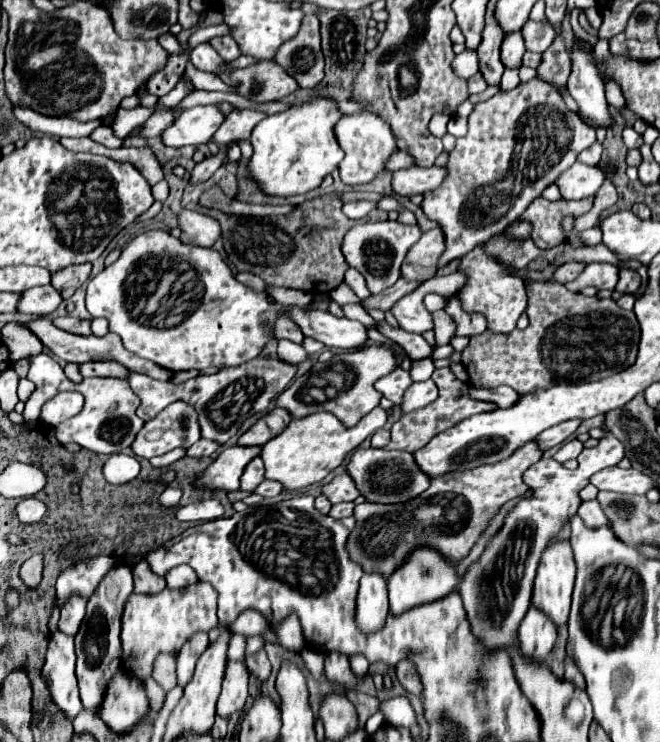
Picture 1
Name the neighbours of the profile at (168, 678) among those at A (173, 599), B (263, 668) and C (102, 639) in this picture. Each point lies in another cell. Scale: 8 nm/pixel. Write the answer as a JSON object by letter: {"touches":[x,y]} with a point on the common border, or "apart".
{"A":{"touches":[157,657]},"B":"apart","C":"apart"}

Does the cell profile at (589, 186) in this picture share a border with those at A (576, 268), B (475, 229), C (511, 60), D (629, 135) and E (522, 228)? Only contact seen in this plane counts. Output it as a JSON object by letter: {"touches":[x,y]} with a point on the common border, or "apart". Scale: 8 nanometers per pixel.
{"A":"apart","B":{"touches":[564,170]},"C":"apart","D":"apart","E":"apart"}

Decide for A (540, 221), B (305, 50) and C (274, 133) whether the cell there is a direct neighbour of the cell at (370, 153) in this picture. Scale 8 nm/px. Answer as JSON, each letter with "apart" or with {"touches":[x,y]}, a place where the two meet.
{"A":"apart","B":"apart","C":{"touches":[338,142]}}

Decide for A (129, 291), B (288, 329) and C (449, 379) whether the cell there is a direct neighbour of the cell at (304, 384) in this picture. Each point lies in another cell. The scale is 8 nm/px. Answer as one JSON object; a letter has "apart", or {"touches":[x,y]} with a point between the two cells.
{"A":{"touches":[353,350]},"B":"apart","C":"apart"}

